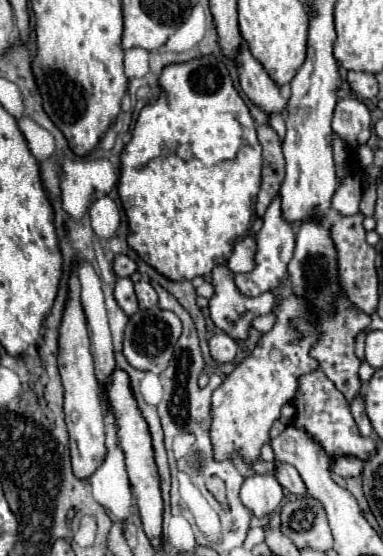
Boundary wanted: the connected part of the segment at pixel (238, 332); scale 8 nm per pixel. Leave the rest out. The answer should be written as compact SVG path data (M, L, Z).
M220 264L212 270L212 286L214 296L210 298L210 318L234 340L244 340L248 336L252 318L270 314L274 308L272 292L266 292L258 298L240 294L234 284L234 274L226 264Z

